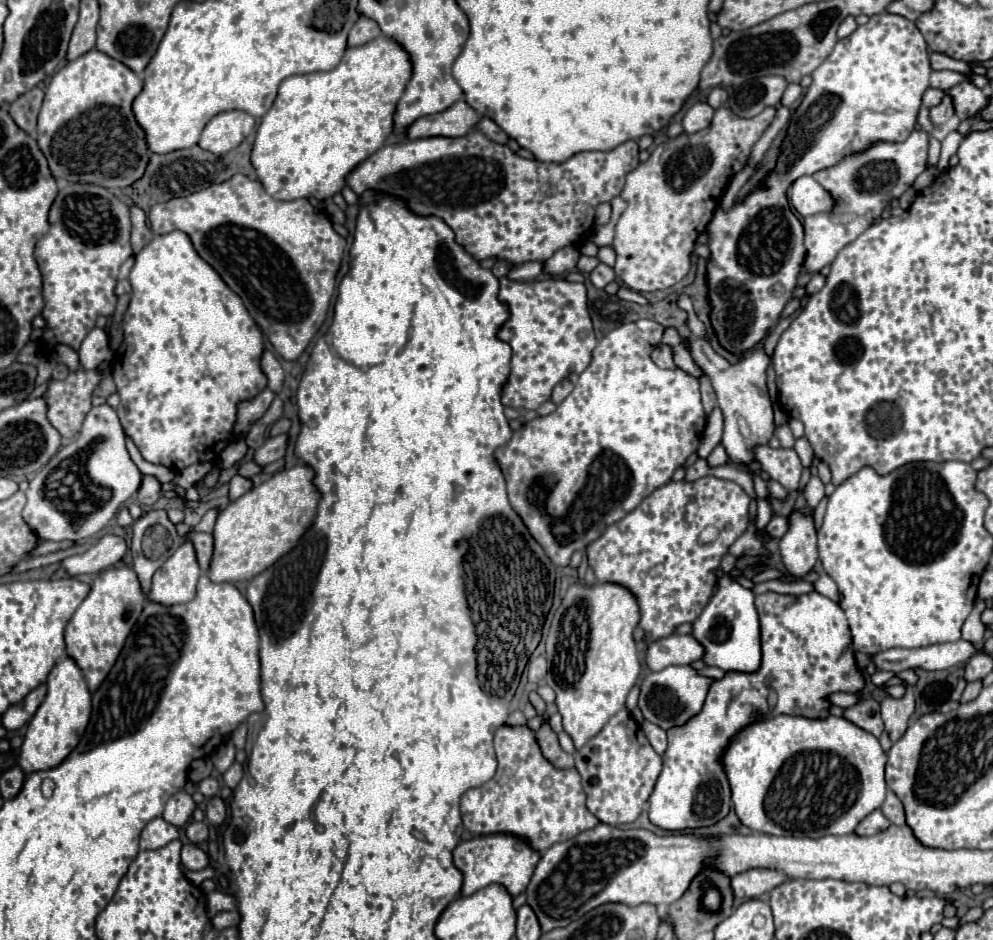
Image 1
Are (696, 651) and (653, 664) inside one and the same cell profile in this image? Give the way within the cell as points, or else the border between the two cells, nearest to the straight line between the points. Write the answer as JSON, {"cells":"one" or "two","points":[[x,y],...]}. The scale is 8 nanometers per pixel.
{"cells":"one","points":[[674,659]]}

